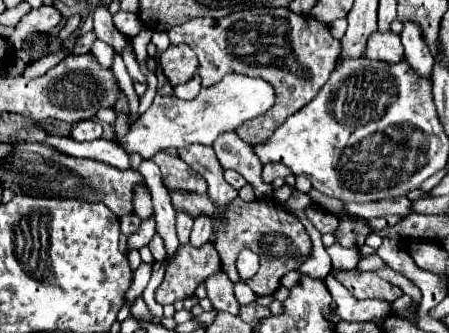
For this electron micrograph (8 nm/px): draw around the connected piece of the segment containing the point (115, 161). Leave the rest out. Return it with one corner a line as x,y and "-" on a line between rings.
48,134
44,144
52,144
56,150
70,154
70,156
86,156
100,160
104,164
110,164
118,170
128,170
130,168
130,158
128,154
116,144
108,140
94,140
94,142
74,142
68,136
58,136
58,134

